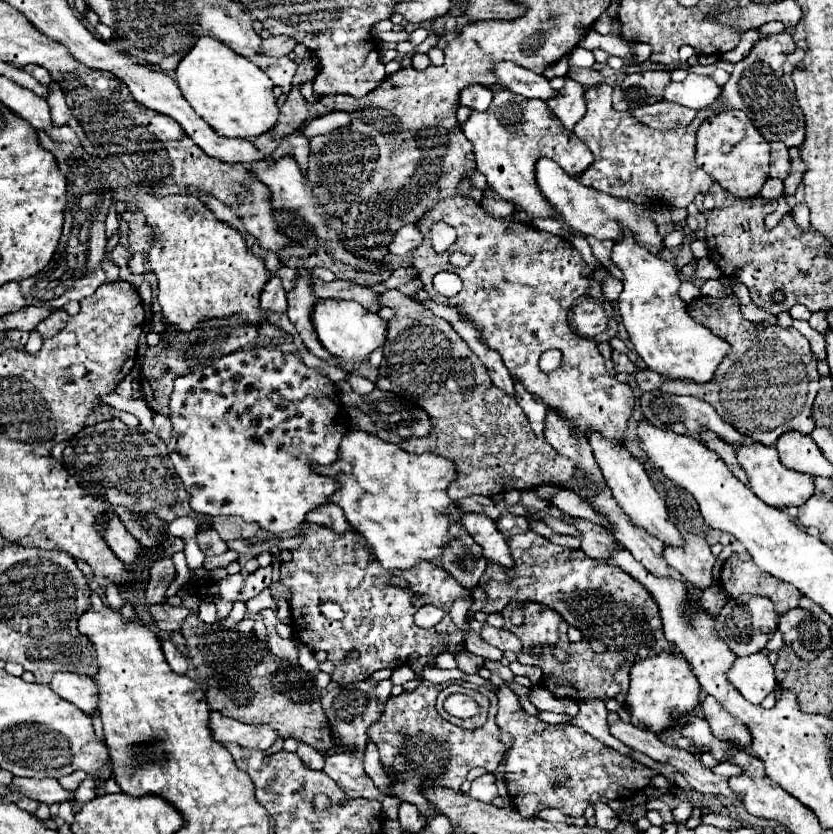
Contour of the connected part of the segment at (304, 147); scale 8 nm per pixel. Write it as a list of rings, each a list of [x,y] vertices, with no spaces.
[[[293,132],[291,136],[283,138],[283,142],[279,144],[277,152],[271,154],[271,160],[277,162],[283,156],[293,156],[295,162],[299,164],[301,172],[307,172],[307,156],[309,156],[309,140],[305,136],[301,136],[299,132]]]

